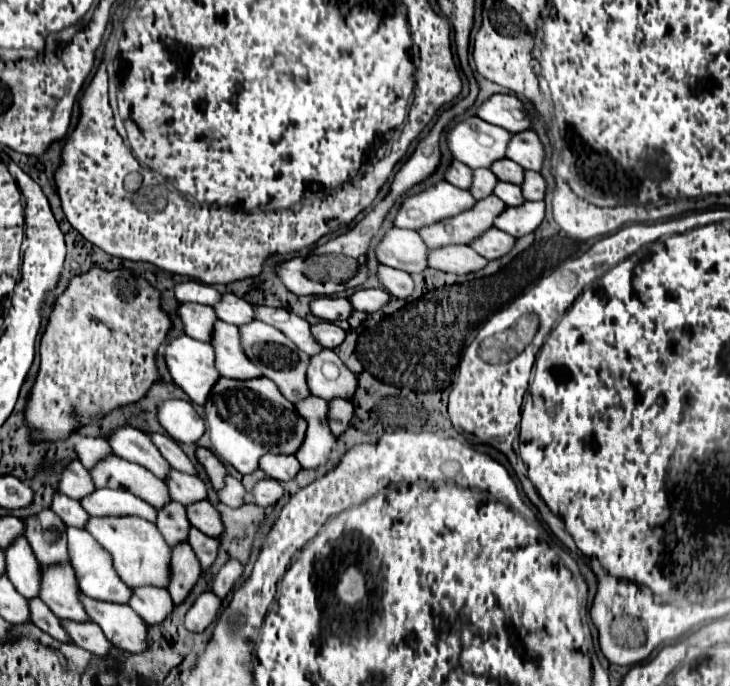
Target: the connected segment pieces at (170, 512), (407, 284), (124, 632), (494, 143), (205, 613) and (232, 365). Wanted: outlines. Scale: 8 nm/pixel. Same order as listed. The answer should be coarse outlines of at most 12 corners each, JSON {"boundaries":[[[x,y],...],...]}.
{"boundaries":[[[184,505],[156,509],[156,527],[168,545],[186,541]],[[378,265],[376,277],[386,291],[408,297],[414,281],[406,271]],[[78,595],[106,639],[124,651],[146,647],[146,623],[120,603]],[[464,117],[446,131],[454,159],[470,169],[504,157],[510,133]],[[198,595],[186,611],[184,627],[204,631],[216,619],[220,599]],[[216,321],[210,343],[222,377],[254,379],[236,325]]]}

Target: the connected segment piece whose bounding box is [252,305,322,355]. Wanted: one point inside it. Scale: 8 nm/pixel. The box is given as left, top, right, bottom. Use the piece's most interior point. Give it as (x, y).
(297, 330)

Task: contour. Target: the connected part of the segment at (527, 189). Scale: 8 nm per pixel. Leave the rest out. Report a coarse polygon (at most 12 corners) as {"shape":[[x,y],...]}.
{"shape":[[524,171],[520,185],[524,199],[544,199],[546,183],[540,173]]}

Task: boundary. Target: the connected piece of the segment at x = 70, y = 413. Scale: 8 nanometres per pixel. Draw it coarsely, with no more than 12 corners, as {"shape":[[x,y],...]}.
{"shape":[[128,269],[70,281],[40,343],[34,437],[158,379],[172,325]]}

